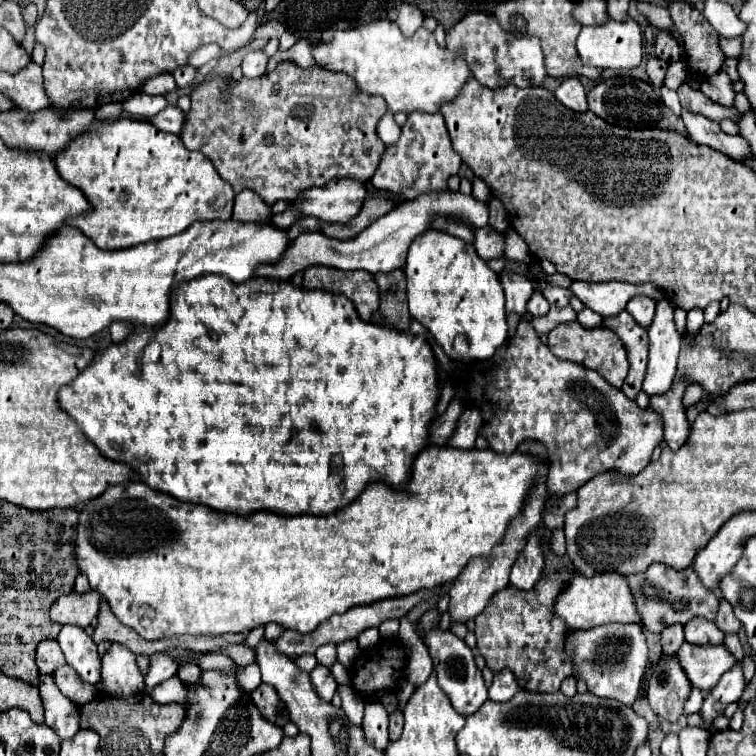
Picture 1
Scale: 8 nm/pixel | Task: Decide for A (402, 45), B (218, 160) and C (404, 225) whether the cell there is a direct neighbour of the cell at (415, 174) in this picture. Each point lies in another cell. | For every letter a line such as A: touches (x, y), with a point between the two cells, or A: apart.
A: touches (423, 112)
B: touches (377, 166)
C: touches (421, 194)

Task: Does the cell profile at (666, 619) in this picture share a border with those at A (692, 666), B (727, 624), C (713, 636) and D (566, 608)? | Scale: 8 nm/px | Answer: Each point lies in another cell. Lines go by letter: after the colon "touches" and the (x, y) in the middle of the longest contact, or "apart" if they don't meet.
A: apart
B: touches (718, 608)
C: touches (698, 616)
D: touches (634, 600)

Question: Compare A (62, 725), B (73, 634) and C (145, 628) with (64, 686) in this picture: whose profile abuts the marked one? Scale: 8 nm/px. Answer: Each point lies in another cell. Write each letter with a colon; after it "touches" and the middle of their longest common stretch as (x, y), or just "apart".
A: touches (62, 692)
B: touches (78, 675)
C: apart

